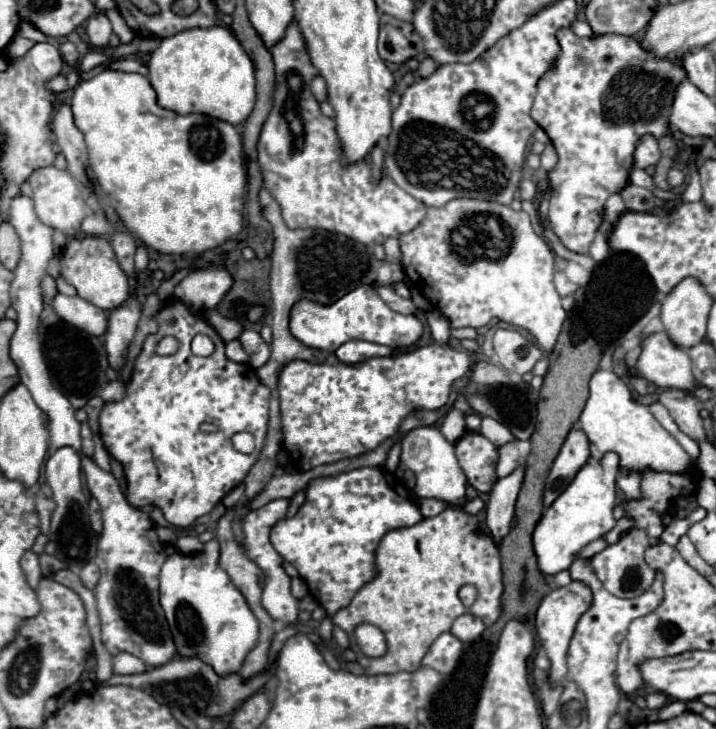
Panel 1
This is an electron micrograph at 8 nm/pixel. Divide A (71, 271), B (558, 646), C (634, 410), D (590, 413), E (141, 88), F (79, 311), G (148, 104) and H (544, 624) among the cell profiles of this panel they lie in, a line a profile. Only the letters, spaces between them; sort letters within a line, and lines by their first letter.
A
B H
C D
E G
F

